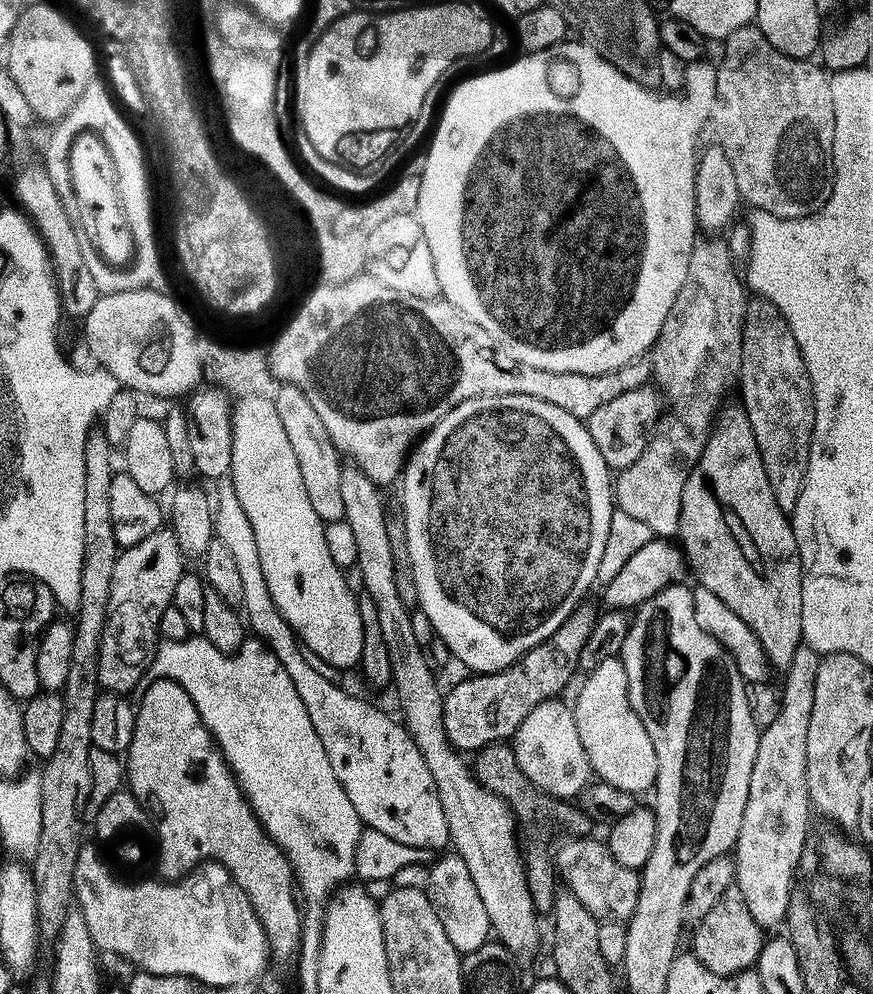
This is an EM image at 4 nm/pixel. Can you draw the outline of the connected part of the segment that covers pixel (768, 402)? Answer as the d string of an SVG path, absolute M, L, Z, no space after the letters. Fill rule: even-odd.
M756 298L744 309L742 358L739 383L744 383L743 407L754 430L758 450L764 456L766 474L776 495L778 506L790 514L804 485L808 469L808 441L816 405L812 403L812 383L792 332L779 307L767 298Z

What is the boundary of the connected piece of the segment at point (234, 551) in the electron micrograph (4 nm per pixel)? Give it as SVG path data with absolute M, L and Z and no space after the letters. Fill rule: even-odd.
M231 475L221 476L215 481L216 496L214 492L214 536L215 539L226 542L234 562L238 565L238 575L242 577L242 612L246 617L246 624L252 628L257 637L262 641L264 647L269 648L278 658L278 662L286 670L286 674L292 672L290 682L296 680L294 690L304 684L300 680L300 672L308 676L313 667L307 664L300 653L301 643L296 638L295 632L282 618L278 606L274 606L274 598L270 598L270 590L266 590L266 578L262 574L262 562L258 558L258 542L254 542L254 526L250 526L250 518L246 518L246 510L242 510L242 502L238 502L238 494L234 490L234 482ZM248 615L248 616L247 616Z

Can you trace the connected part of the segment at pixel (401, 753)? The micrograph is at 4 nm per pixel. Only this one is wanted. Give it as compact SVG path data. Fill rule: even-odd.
M382 709L380 716L358 716L356 728L344 728L344 744L340 744L340 752L344 752L344 756L340 756L340 764L344 764L344 768L333 768L334 776L346 790L347 798L365 827L379 830L406 846L430 850L445 849L449 843L448 823L434 778L427 769L423 749L414 742L403 723L397 719L395 721L391 716Z

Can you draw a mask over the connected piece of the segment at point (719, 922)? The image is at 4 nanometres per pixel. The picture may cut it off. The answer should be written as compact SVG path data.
M731 888L718 898L718 903L706 914L703 920L695 925L692 932L692 955L710 970L719 976L735 976L741 972L747 972L755 965L760 957L760 951L766 939L765 929L750 918L750 910L746 906L746 898L742 898L742 890Z

